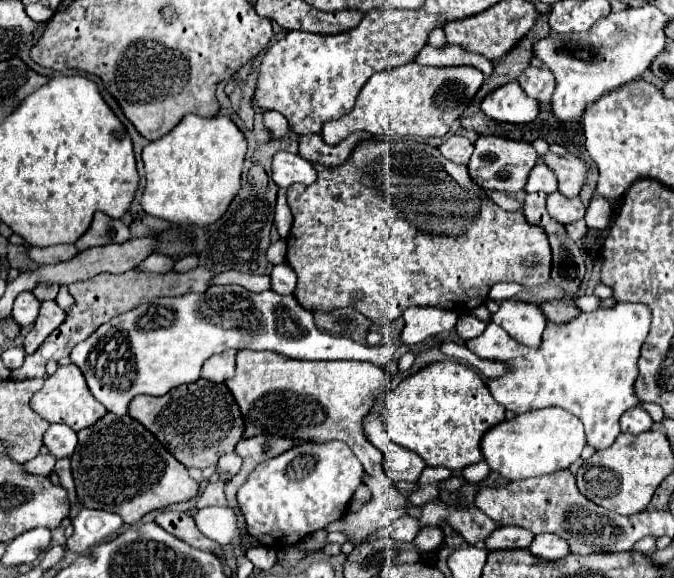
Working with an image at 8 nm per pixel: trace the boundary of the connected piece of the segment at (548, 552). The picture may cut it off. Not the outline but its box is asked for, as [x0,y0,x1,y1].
[529,534,569,560]

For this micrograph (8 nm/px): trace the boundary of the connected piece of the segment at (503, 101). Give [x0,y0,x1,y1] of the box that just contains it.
[481,82,541,124]

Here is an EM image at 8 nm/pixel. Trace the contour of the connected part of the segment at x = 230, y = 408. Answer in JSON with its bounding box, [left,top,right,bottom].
[129,378,243,470]

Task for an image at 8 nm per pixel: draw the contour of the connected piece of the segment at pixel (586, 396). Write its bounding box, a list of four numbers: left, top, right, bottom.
[467,302,649,450]

